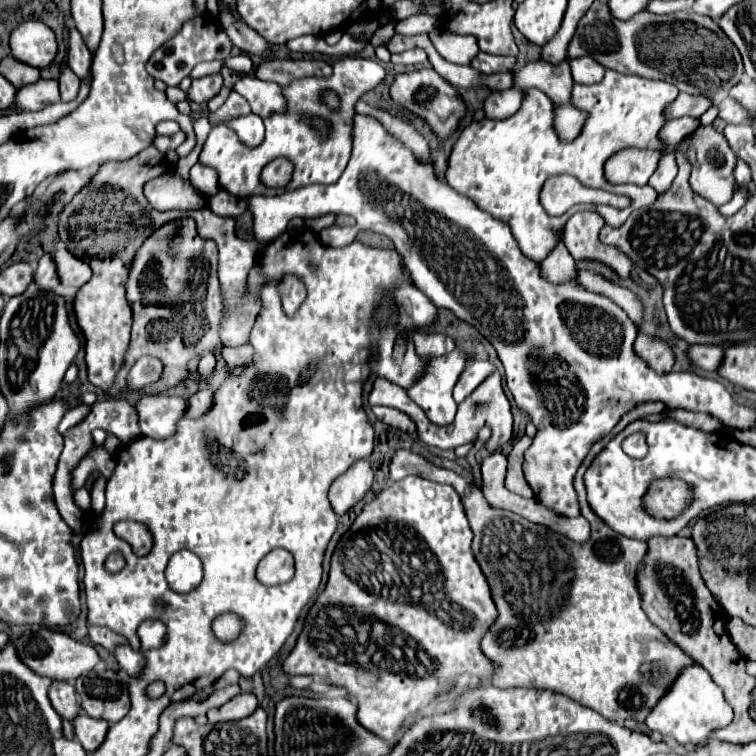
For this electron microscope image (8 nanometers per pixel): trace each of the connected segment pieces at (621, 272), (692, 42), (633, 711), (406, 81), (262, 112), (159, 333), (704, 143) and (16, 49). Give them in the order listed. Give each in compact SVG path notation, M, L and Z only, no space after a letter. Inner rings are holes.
M593 211L575 213L565 225L563 243L577 263L599 261L609 269L613 269L621 279L629 277L631 261L619 249L599 243L601 227L603 219L597 213Z
M595 1L583 15L569 43L567 57L591 57L607 69L641 75L647 79L663 79L689 95L715 95L737 85L743 77L743 63L737 47L723 35L719 25L703 15L677 11L673 15L653 15L641 11L627 21L613 19L605 3ZM589 17L601 17L601 23Z
M611 435L599 439L593 445L593 449L583 459L583 465L575 475L575 491L579 497L581 515L591 523L591 539L583 547L559 535L551 535L551 531L547 531L545 527L533 525L519 515L511 515L509 511L493 511L491 507L487 507L481 489L477 489L471 479L465 479L447 469L433 467L415 453L397 451L395 457L391 459L389 477L391 481L399 481L403 477L415 475L435 483L449 483L459 493L471 531L475 535L471 551L483 575L487 577L491 597L499 613L489 631L481 639L483 655L495 665L493 685L551 689L597 711L609 721L623 723L629 717L645 721L647 711L651 711L651 707L659 701L659 697L663 697L663 691L667 691L671 679L675 679L675 675L679 673L679 667L683 667L683 663L693 661L683 651L679 651L679 647L675 647L663 633L659 633L657 627L649 623L647 615L641 609L639 593L635 587L635 567L643 559L647 543L611 531L599 517L593 515L591 507L587 505L583 473L609 439Z
M431 67L421 69L421 71L411 71L411 73L397 75L393 85L391 85L391 99L395 103L405 105L407 109L417 113L419 117L423 117L429 123L429 127L441 139L449 137L457 129L459 119L465 113L465 105L463 105L463 101L459 101L459 95L455 93L455 89L443 77L439 77Z
M253 75L241 77L233 87L241 97L245 97L251 105L251 111L259 117L267 117L285 109L285 99L281 95L281 87L277 83L259 81Z
M191 217L165 223L147 237L131 261L125 291L133 311L131 343L125 363L109 389L111 395L117 395L123 389L129 367L143 355L153 355L165 365L159 383L145 387L143 393L163 393L189 375L187 363L191 359L199 359L201 353L221 347L219 321L223 305L217 279L217 245L215 241L197 235Z
M695 131L689 139L685 139L679 149L687 149L687 155L691 155L691 187L709 199L713 205L723 205L731 201L733 195L733 167L735 167L735 153L729 149L727 139L717 131Z
M41 21L19 23L9 37L9 47L15 59L37 69L47 67L57 53L55 33Z

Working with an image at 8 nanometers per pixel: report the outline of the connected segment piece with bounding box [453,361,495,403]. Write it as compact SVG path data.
M473 361L465 367L461 379L455 385L455 401L461 403L467 395L471 395L491 373L495 373L495 365L489 361Z

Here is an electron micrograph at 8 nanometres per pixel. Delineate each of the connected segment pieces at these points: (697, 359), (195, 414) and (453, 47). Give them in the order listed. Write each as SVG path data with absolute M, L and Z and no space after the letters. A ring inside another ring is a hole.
M689 345L687 357L699 371L713 373L713 371L717 371L717 367L721 363L723 347L719 347L719 345Z
M201 389L197 391L195 395L191 395L187 399L187 411L185 411L185 417L193 417L193 419L199 419L209 407L211 407L211 397L213 397L213 391L211 389Z
M435 29L429 33L429 37L439 55L451 63L469 65L479 53L479 45L473 35L455 35L445 29Z

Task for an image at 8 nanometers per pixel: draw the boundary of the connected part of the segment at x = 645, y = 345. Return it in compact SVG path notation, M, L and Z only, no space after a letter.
M637 335L635 339L635 355L641 357L655 373L665 375L673 367L673 353L671 347L659 339L647 337L647 335Z

